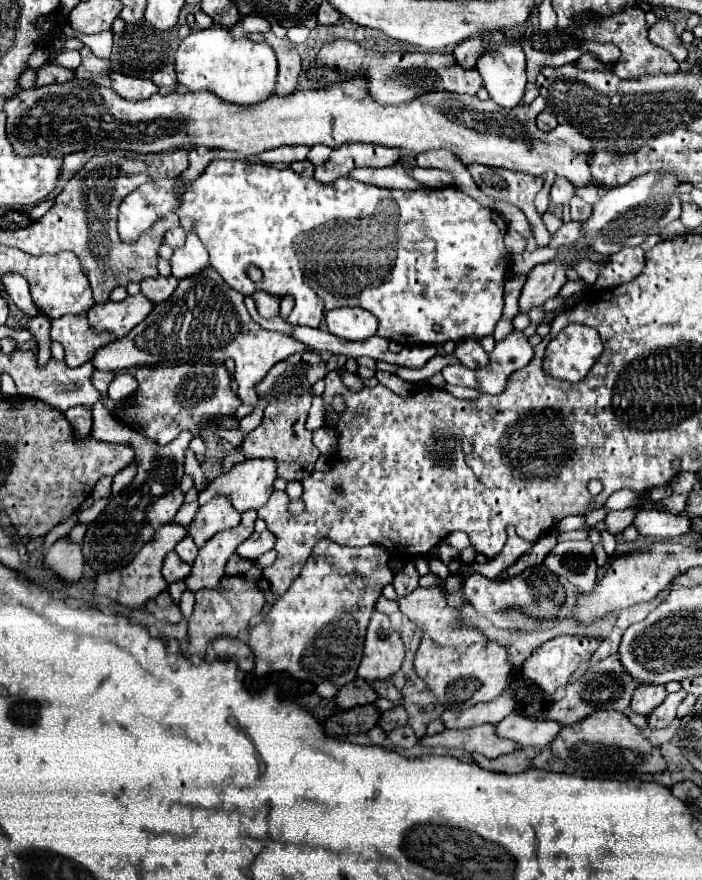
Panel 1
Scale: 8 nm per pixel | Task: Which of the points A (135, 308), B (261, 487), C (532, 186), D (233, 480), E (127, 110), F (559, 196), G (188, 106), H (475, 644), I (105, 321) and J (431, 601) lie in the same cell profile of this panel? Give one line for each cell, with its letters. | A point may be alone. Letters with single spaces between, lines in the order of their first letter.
A I
B D
C
E G
F
H J

